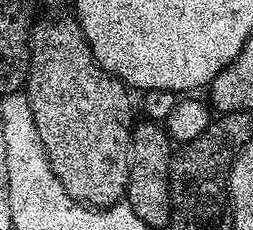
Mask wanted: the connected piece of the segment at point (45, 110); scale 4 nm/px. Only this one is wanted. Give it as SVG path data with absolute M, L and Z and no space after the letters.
M73 17L46 18L43 22L33 23L30 31L30 75L26 77L24 93L28 96L36 132L40 132L40 144L44 144L46 159L68 196L91 208L119 205L128 188L130 132L135 118L130 111L127 87L94 59L86 37Z

